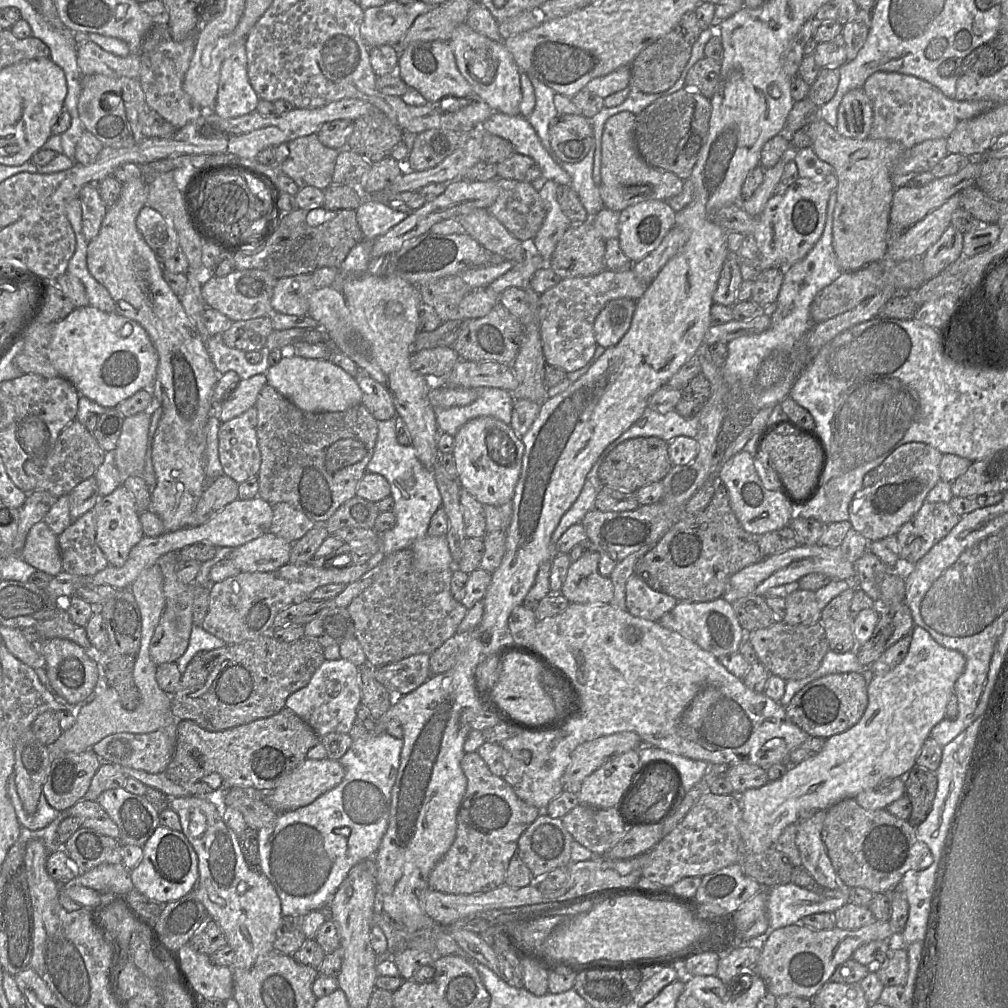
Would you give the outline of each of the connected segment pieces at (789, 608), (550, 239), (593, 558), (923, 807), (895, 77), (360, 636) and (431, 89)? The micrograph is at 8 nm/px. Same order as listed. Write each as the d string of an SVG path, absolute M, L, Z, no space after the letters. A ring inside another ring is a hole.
M798 589L789 594L785 602L785 623L810 626L820 622L822 610L819 608L815 592Z
M553 180L541 181L538 185L539 195L546 209L546 217L531 242L531 249L539 254L547 262L547 265L557 243L572 225L557 200L558 186L559 184Z
M593 551L569 568L560 593L570 603L609 604L613 598L613 584L610 577L603 577L598 571L601 554Z
M913 767L904 777L905 795L911 802L908 821L917 827L929 814L937 790L935 772L923 767Z
M875 72L866 80L863 90L873 111L868 138L895 141L906 149L925 140L947 138L960 121L978 116L996 105L988 100L958 101L948 98L932 84L897 72Z
M411 549L386 555L377 579L347 607L354 623L354 636L364 650L367 665L372 668L416 654L432 654L457 633L468 611L451 595L453 569L420 573L415 569L413 561Z
M417 41L399 53L397 74L404 83L417 90L429 103L446 97L465 98L473 94L473 88L460 73L454 53L448 41Z

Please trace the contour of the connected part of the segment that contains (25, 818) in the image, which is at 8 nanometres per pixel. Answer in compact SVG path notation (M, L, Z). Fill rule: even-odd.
M14 773L8 779L7 793L20 825L29 830L40 830L47 827L60 814L60 811L49 805L43 793L40 795L36 812L34 814L28 814L24 810L19 797L14 780Z

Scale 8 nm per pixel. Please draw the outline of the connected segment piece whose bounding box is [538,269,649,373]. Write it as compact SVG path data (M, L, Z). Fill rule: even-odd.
M605 269L597 275L562 279L556 286L539 296L538 316L544 359L549 366L566 373L584 367L593 357L597 343L593 324L611 300L629 298L637 301L649 284L641 281L634 271L615 272Z

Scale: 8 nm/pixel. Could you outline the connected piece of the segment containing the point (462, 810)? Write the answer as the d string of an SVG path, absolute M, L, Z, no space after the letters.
M477 751L465 753L460 765L467 778L467 787L457 813L456 836L449 850L432 869L428 884L432 890L448 894L483 893L504 884L507 868L517 851L520 836L542 811L521 800L502 777L489 770Z

